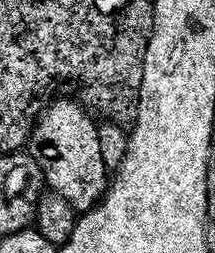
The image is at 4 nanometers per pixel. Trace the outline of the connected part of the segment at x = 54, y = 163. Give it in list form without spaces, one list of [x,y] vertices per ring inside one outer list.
[[[52,101],[52,106],[40,113],[31,131],[29,153],[43,169],[50,193],[64,198],[77,212],[88,212],[108,194],[109,171],[102,156],[96,119],[78,101],[70,101]]]

